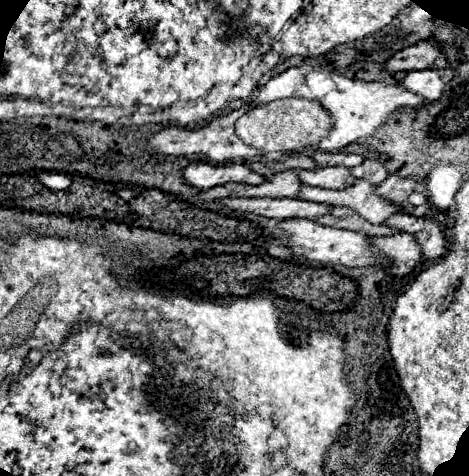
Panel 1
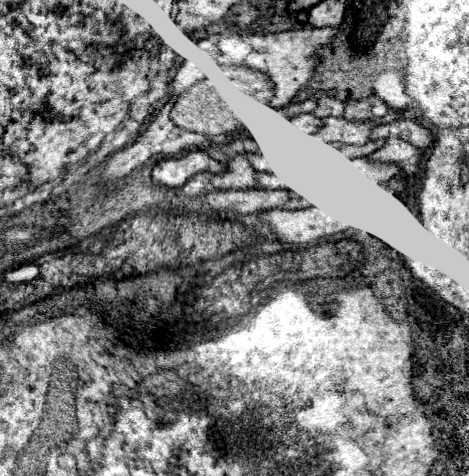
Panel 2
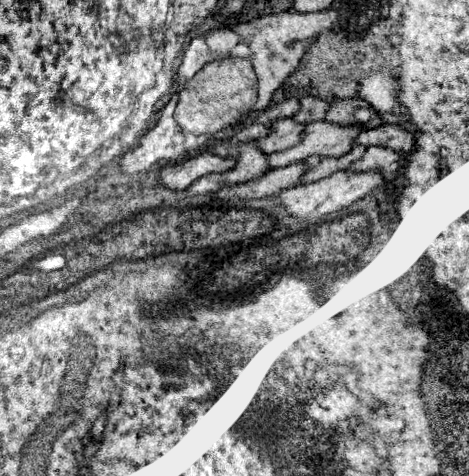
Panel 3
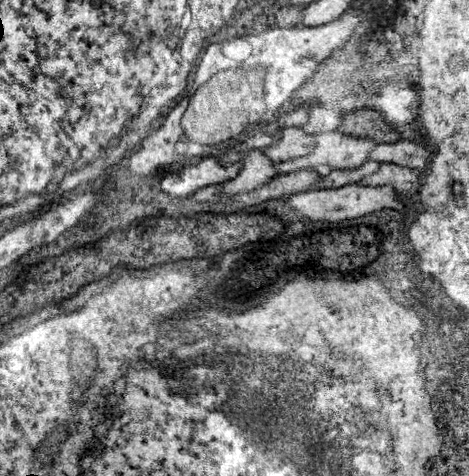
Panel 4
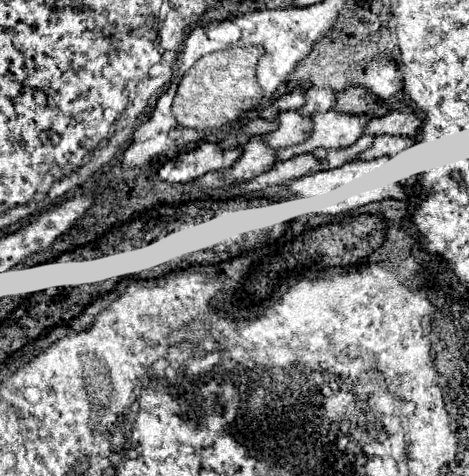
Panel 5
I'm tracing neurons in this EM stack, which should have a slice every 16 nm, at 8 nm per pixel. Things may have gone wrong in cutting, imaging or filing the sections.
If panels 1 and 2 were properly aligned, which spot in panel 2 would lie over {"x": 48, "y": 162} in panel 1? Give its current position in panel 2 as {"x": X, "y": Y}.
{"x": 10, "y": 261}

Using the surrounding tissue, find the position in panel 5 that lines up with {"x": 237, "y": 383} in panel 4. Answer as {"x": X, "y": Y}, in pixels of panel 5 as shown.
{"x": 245, "y": 400}

